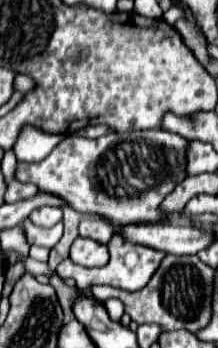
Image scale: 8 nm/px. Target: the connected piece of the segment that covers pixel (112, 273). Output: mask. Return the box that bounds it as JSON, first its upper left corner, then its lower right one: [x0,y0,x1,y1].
[57,234,165,290]

